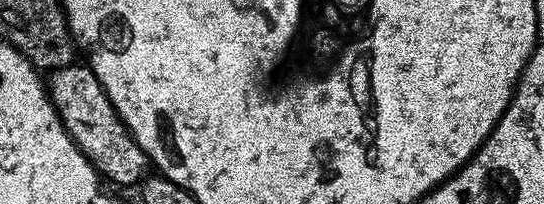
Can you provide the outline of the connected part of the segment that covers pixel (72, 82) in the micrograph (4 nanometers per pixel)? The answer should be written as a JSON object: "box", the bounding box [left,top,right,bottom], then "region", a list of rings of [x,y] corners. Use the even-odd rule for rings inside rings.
{"box":[45,62,149,185],"region":[[[72,62],[65,68],[54,69],[48,76],[51,77],[45,80],[47,95],[51,97],[51,105],[59,115],[63,129],[71,136],[71,141],[106,179],[108,176],[117,184],[142,185],[149,172],[148,158],[123,124],[113,102],[109,102],[109,94],[105,94],[90,66]]]}

